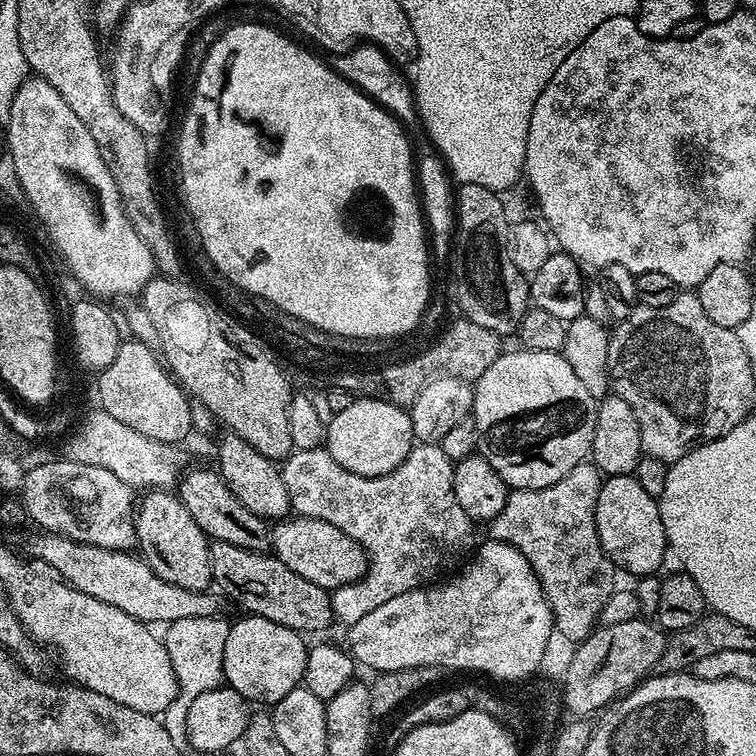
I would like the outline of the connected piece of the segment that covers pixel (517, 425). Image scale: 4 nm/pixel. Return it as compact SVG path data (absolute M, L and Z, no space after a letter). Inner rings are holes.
M505 351L492 363L490 370L486 370L486 374L482 374L479 380L475 381L470 418L476 424L476 433L478 434L476 446L479 455L484 456L486 462L490 462L490 466L494 466L494 470L498 470L498 474L509 489L529 488L530 490L538 490L546 486L554 486L554 482L558 482L558 478L566 478L566 474L570 474L570 470L574 470L574 466L583 464L589 459L592 443L594 442L594 426L596 425L596 406L598 402L592 397L590 390L586 390L586 386L582 386L581 380L574 375L574 370L570 370L570 362L566 362L561 353L519 351Z

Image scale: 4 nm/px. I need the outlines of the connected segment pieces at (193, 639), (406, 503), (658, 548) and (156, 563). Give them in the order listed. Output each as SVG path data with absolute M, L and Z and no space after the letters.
M199 616L198 618L178 618L163 629L162 639L166 654L170 654L170 666L176 675L176 701L162 713L166 734L174 738L174 746L183 749L186 744L186 710L198 694L214 690L225 683L224 655L229 621L220 616Z
M417 443L412 453L385 476L354 474L338 466L338 462L334 462L334 458L323 447L293 451L283 461L284 481L293 509L299 515L313 516L322 522L330 522L330 526L338 526L338 530L350 534L354 542L361 544L364 553L368 555L368 566L364 575L354 583L331 593L332 615L339 623L341 620L344 626L351 626L358 622L358 618L370 614L370 610L378 610L378 606L390 602L390 598L398 598L398 594L431 585L437 578L451 573L451 568L468 551L473 551L474 521L466 514L466 510L462 510L462 506L458 506L458 498L454 498L453 467L454 461L442 454L439 444L422 443Z
M635 475L609 476L598 494L596 525L600 545L606 550L617 569L626 571L632 578L659 573L664 552L669 551L666 530L662 526L662 514L658 500L646 494Z
M151 489L143 496L134 512L136 544L141 548L139 551L143 559L163 581L195 592L207 591L212 584L211 545L208 537L175 493Z

